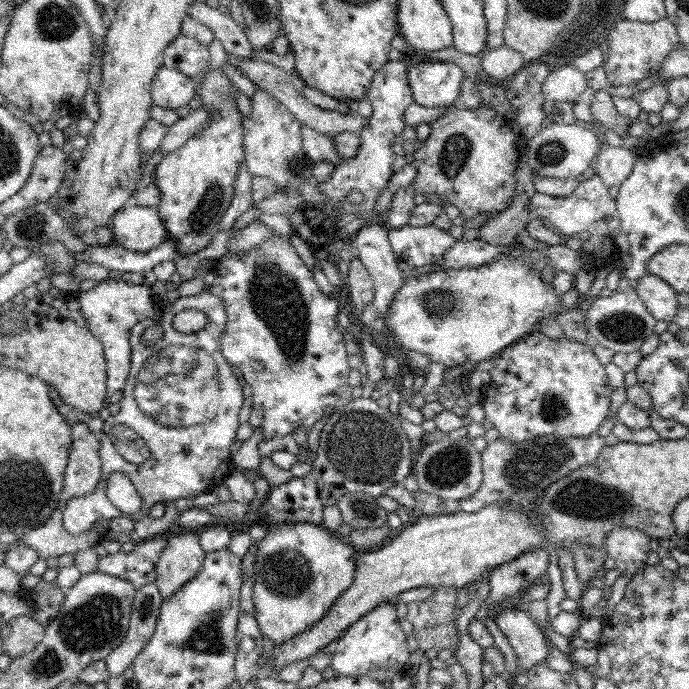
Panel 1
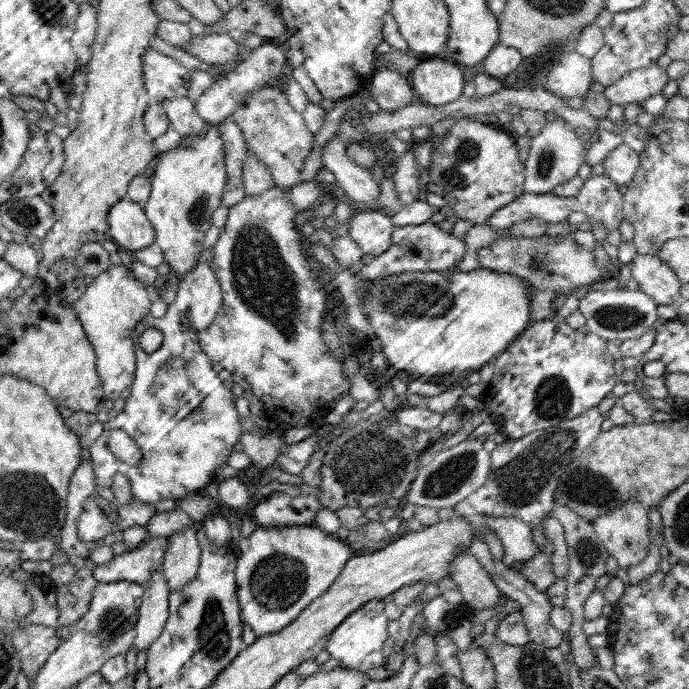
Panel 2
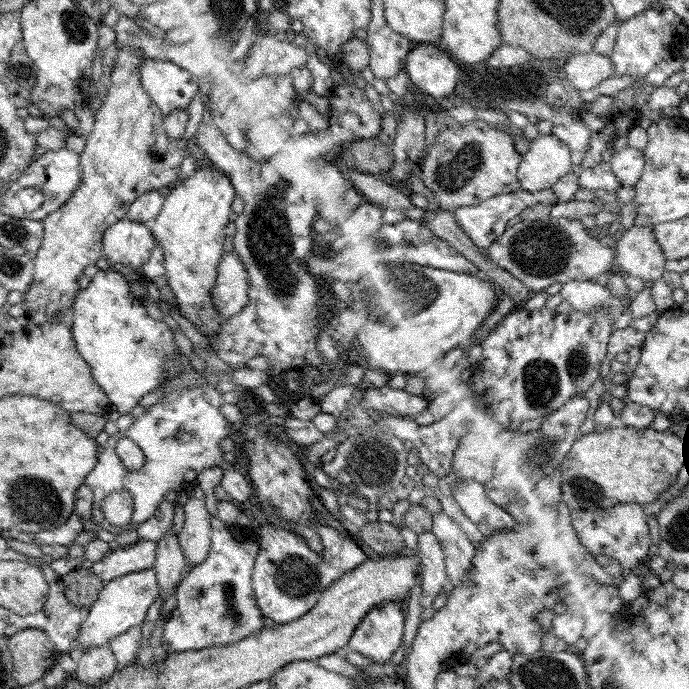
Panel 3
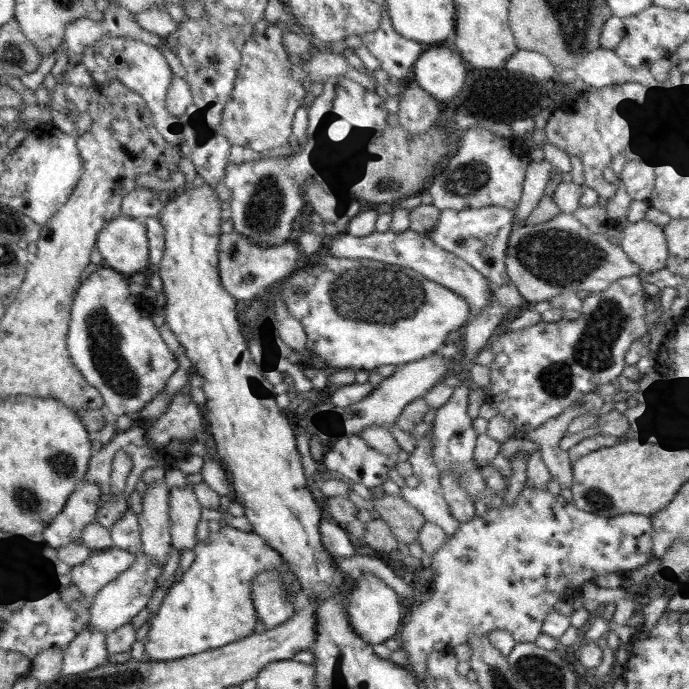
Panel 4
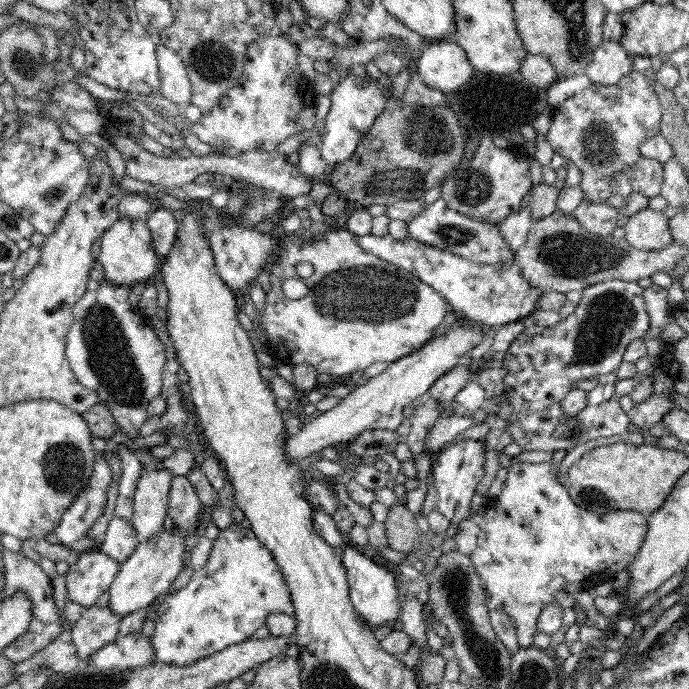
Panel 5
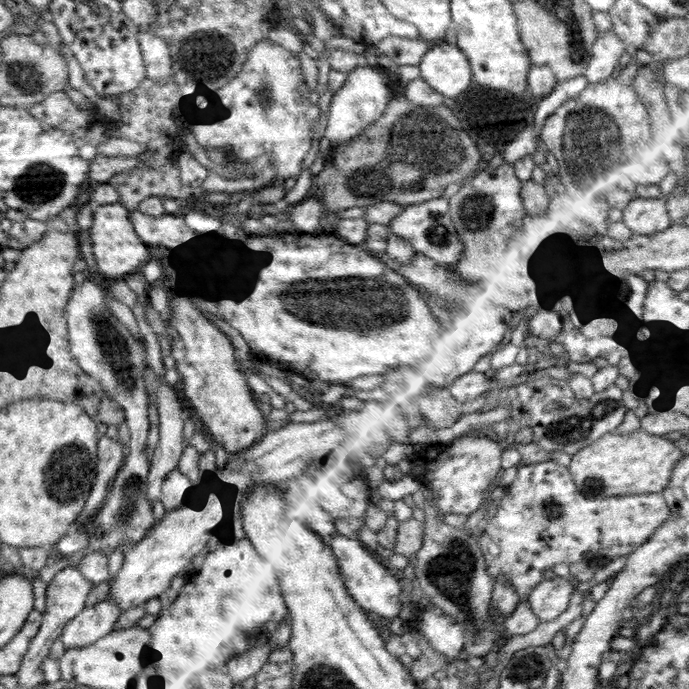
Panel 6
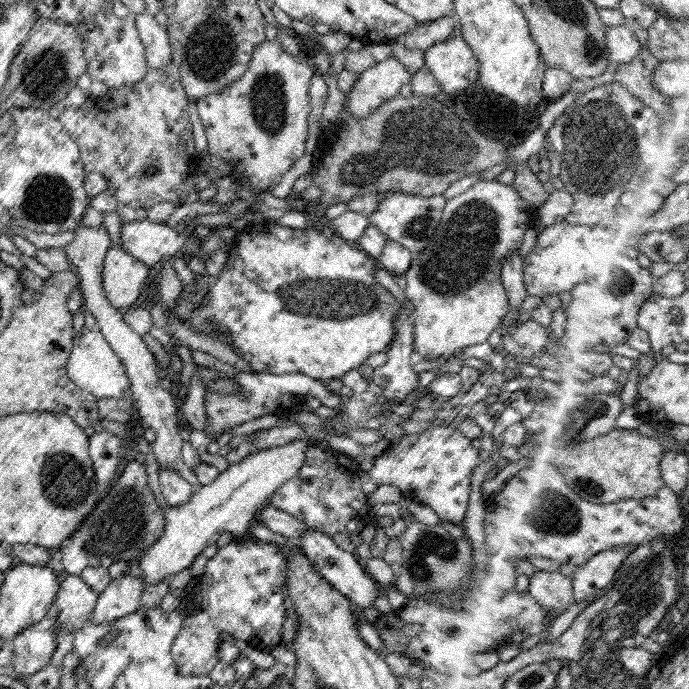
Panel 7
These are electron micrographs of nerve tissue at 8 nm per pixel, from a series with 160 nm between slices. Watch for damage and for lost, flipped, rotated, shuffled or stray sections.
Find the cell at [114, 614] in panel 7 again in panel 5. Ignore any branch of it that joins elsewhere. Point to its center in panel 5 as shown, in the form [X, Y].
[98, 626]

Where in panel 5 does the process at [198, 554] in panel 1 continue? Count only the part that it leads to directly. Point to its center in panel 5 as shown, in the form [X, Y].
[185, 508]

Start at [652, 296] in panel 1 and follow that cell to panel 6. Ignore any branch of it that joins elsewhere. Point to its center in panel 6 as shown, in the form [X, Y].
[647, 217]

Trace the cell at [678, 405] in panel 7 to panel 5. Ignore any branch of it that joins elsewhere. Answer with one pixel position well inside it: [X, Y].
[645, 415]

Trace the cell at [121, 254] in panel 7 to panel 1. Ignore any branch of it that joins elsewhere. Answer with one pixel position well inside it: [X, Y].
[138, 229]

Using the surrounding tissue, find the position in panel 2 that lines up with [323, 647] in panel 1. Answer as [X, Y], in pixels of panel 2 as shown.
[309, 651]

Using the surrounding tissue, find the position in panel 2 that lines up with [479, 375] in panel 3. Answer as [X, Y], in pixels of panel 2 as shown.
[493, 388]

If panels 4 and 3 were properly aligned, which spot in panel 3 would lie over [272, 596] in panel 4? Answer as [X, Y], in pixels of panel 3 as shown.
[282, 594]

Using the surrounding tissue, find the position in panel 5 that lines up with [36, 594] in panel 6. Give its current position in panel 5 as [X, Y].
[51, 585]

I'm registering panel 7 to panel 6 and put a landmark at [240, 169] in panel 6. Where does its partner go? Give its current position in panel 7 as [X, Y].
[251, 173]

